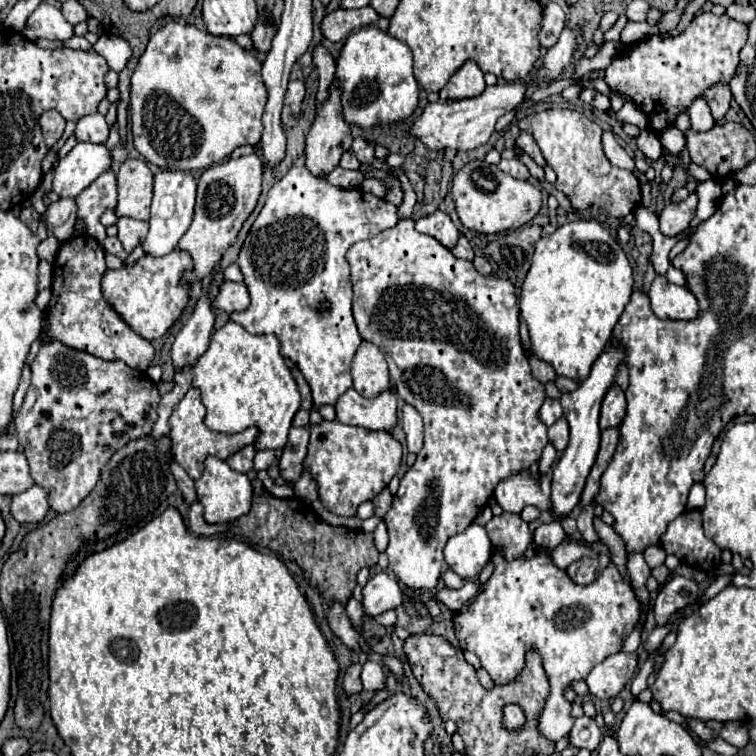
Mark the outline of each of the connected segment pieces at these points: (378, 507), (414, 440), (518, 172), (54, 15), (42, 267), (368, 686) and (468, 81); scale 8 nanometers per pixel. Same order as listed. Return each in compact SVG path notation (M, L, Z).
M383 489L379 495L375 495L375 497L371 499L377 517L381 517L381 519L385 517L385 513L387 513L389 507L391 507L391 499L393 499L393 495L389 493L389 489Z
M403 407L403 429L407 435L407 449L409 453L419 453L423 447L423 421L415 407Z
M501 159L499 169L503 173L515 177L515 179L529 179L529 171L527 171L527 167L519 159L509 159L509 161L507 159Z
M41 3L27 19L27 27L23 35L35 41L37 37L45 37L51 41L67 41L73 37L73 25L63 17L61 9L51 3Z
M41 261L39 263L38 290L43 290L51 287L52 273L53 273L53 267L51 263L47 261Z
M367 661L362 666L361 681L367 691L381 691L386 688L386 675L377 662Z
M467 61L459 71L453 73L453 77L441 89L439 97L443 101L467 99L467 97L477 97L479 93L483 93L483 89L485 89L483 71L473 61Z

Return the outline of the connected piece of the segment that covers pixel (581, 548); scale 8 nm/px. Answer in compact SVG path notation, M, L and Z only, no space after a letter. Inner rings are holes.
M563 541L563 543L551 553L553 565L559 567L559 569L565 569L567 565L571 565L573 561L577 561L577 559L581 559L581 557L584 556L596 558L598 554L586 545L571 543L571 541Z

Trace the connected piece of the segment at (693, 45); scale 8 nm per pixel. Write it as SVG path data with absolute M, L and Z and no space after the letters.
M699 13L679 35L663 37L663 33L657 33L639 43L621 45L617 57L605 69L603 79L613 91L631 99L649 117L651 131L661 133L673 125L705 89L717 83L731 83L739 65L739 51L745 43L745 23L733 21L727 15Z

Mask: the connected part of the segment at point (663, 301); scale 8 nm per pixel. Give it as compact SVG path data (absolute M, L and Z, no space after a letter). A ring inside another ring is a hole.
M655 277L649 289L651 309L659 319L691 321L699 313L695 295L687 287L669 283L665 277Z

